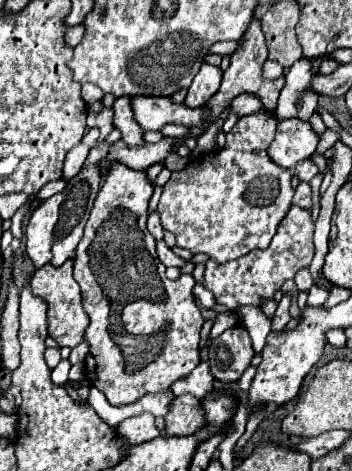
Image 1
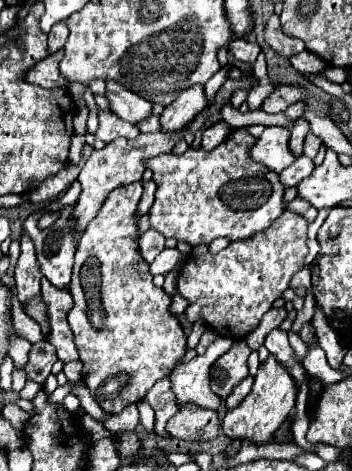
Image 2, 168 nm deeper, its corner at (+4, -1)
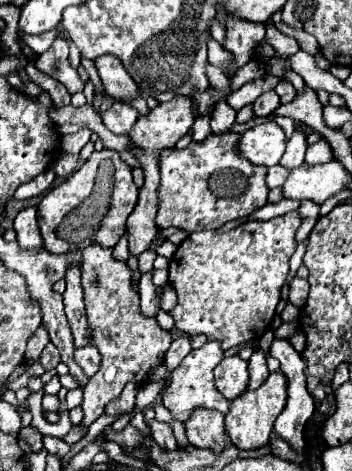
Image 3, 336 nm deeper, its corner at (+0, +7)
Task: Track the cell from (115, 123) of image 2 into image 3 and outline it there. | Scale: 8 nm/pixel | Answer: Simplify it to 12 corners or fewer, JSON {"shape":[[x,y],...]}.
{"shape":[[114,102],[104,114],[104,126],[126,134],[138,120],[138,110]]}

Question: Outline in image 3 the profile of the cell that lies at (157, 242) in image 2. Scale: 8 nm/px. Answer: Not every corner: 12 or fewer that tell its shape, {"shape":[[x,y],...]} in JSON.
{"shape":[[144,252],[138,258],[140,274],[152,272],[156,252]]}

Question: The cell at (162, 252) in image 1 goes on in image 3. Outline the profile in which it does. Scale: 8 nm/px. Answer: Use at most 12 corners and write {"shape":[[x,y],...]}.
{"shape":[[142,276],[140,312],[156,318],[156,286],[152,276]]}

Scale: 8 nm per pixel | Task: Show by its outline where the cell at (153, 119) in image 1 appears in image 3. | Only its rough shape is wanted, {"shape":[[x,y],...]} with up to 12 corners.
{"shape":[[116,56],[94,64],[108,96],[130,100],[140,94]]}

